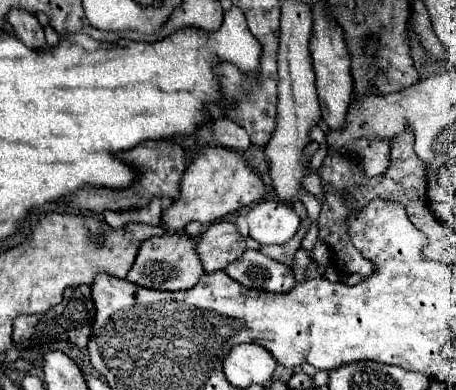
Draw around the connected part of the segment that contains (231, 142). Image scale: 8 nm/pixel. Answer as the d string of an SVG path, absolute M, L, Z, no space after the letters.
M215 118L215 122L211 126L213 126L213 134L219 140L219 144L233 148L233 150L247 150L251 146L247 132L241 126L237 126L233 120Z

